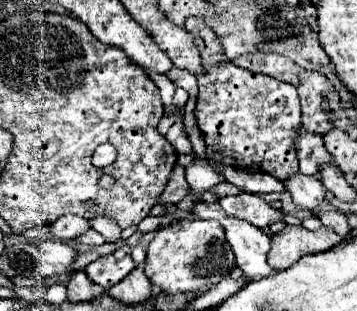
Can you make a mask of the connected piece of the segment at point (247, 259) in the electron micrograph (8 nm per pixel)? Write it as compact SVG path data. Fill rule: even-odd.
M196 202L192 214L200 218L216 218L224 230L226 240L236 256L238 266L242 268L244 276L252 280L260 280L272 274L272 268L266 262L266 254L270 250L270 236L264 234L260 228L252 226L246 220L238 220L222 210L218 202Z

